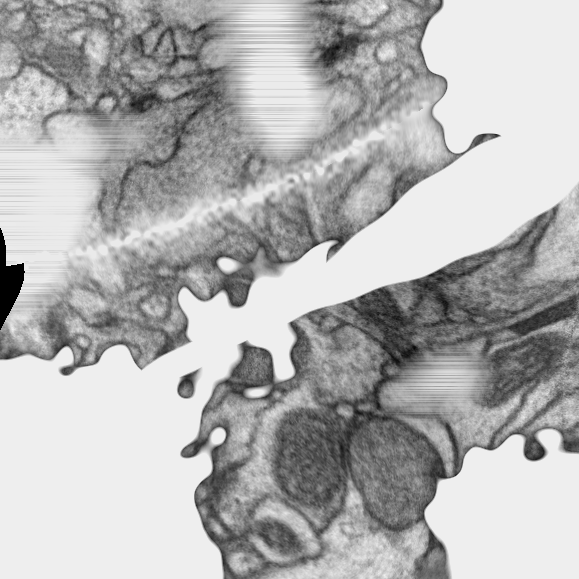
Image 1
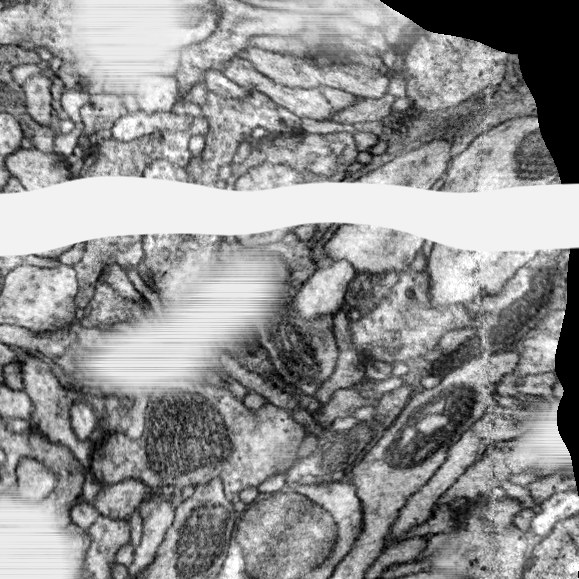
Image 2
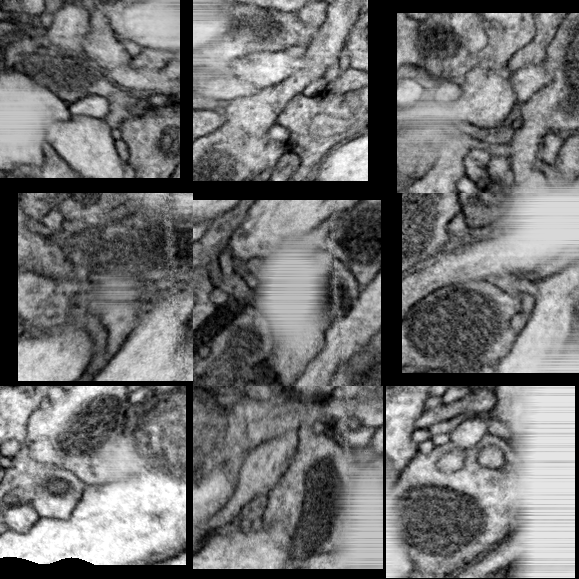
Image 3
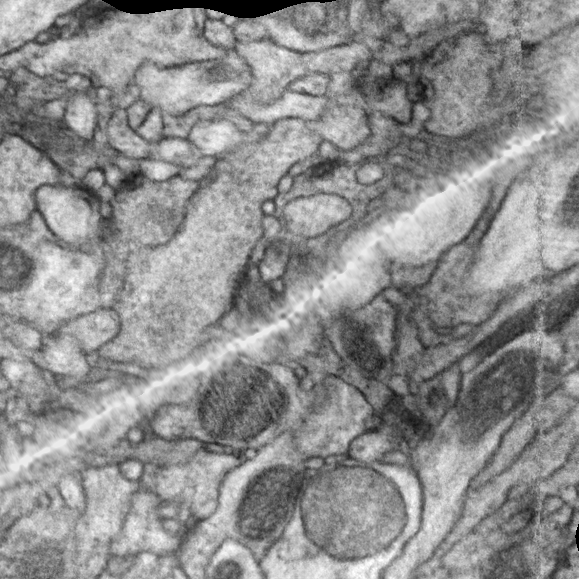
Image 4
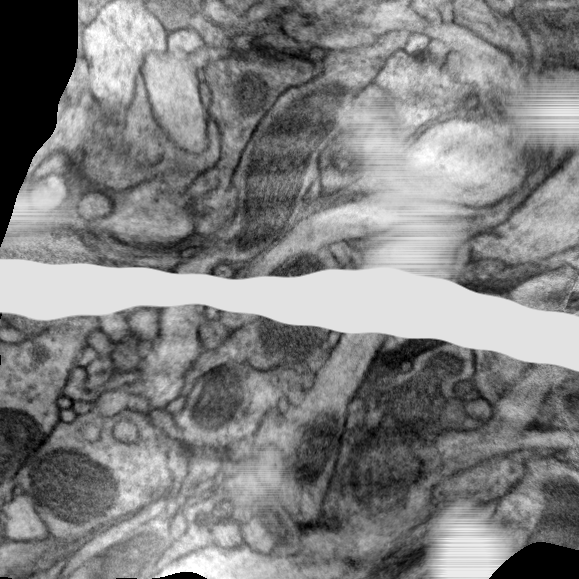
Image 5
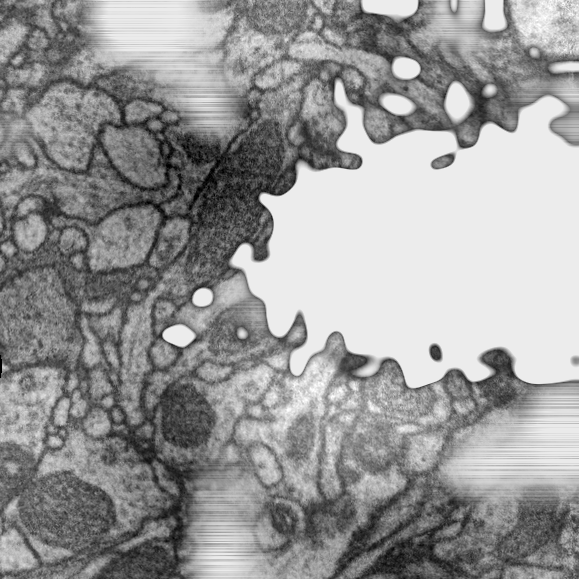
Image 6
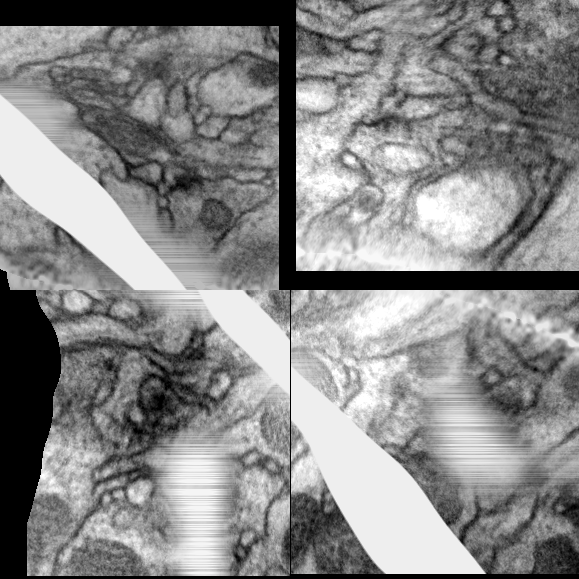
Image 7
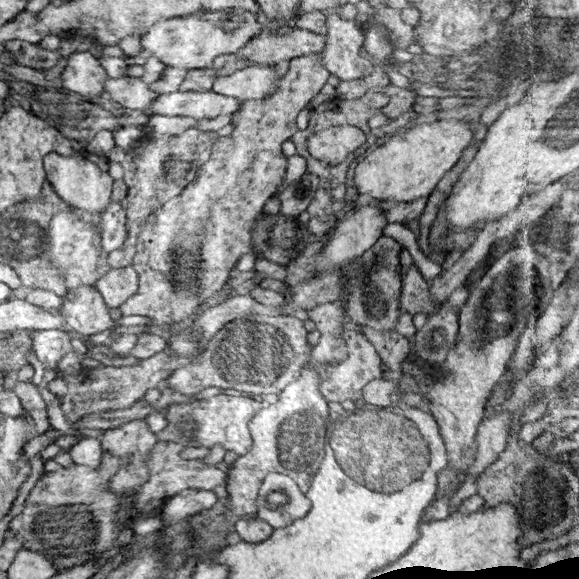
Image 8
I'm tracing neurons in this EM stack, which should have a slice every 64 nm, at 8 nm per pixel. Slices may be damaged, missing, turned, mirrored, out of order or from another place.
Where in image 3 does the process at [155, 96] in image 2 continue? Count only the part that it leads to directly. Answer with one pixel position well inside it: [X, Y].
[269, 69]

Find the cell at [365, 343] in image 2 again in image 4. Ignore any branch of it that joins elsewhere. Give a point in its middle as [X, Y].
[446, 307]

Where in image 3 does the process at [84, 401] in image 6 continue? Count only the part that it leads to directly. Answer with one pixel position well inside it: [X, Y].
[458, 391]

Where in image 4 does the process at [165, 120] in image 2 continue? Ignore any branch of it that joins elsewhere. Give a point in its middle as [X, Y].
[155, 170]

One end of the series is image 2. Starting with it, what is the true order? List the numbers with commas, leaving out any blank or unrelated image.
2, 1, 4, 8, 7, 3, 5, 6

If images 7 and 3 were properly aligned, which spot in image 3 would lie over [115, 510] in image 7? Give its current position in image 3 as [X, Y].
[439, 455]

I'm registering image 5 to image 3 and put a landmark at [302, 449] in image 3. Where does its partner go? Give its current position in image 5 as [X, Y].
[531, 466]

